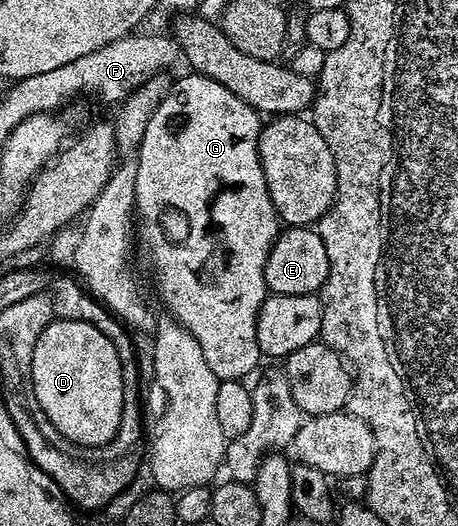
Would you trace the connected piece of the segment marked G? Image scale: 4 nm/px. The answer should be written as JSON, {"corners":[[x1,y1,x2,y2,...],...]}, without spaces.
{"corners":[[190,71,188,75,181,76,178,80,174,79,170,83,168,94,163,98,163,102,159,102,155,114,151,114,151,122,147,122,147,134,143,134,141,147,136,151,139,172,135,183,137,200,135,216,138,221,141,219,141,244,149,251,149,260,153,263,153,276,157,279,157,292,165,303,164,311,174,320,178,320,192,334,195,342,199,342,199,350,203,350,203,358,207,358,207,366,215,370,218,380,245,380,256,370,257,363,263,360,263,353,257,341,257,315,267,295,265,286,267,258,274,240,279,235,277,212,273,209,263,166,257,153,263,116,243,98,237,97,231,90,227,90,227,86,221,85,214,78,201,76,195,71]]}

